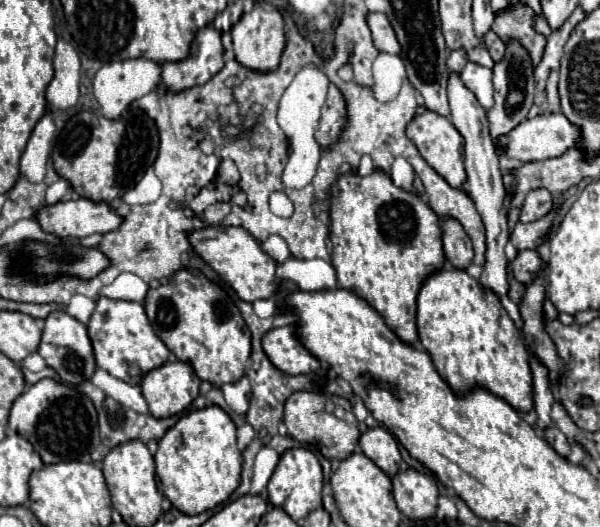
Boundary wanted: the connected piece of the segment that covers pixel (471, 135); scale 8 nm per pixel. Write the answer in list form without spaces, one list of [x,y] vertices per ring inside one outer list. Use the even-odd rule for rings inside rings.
[[[449,72],[449,84],[447,84],[447,96],[449,96],[449,106],[451,106],[451,124],[459,130],[459,134],[465,140],[465,170],[467,170],[467,190],[481,214],[481,218],[485,220],[485,230],[487,230],[487,262],[481,274],[481,284],[485,284],[485,288],[491,288],[495,294],[503,296],[509,290],[509,282],[507,282],[507,258],[505,258],[505,244],[509,240],[509,230],[507,230],[507,212],[503,206],[503,198],[505,198],[505,186],[503,186],[503,178],[501,178],[501,168],[499,168],[499,156],[495,152],[495,146],[491,142],[489,136],[489,126],[487,126],[487,114],[481,108],[481,104],[477,102],[475,94],[465,88],[463,80],[459,78],[459,74]]]

